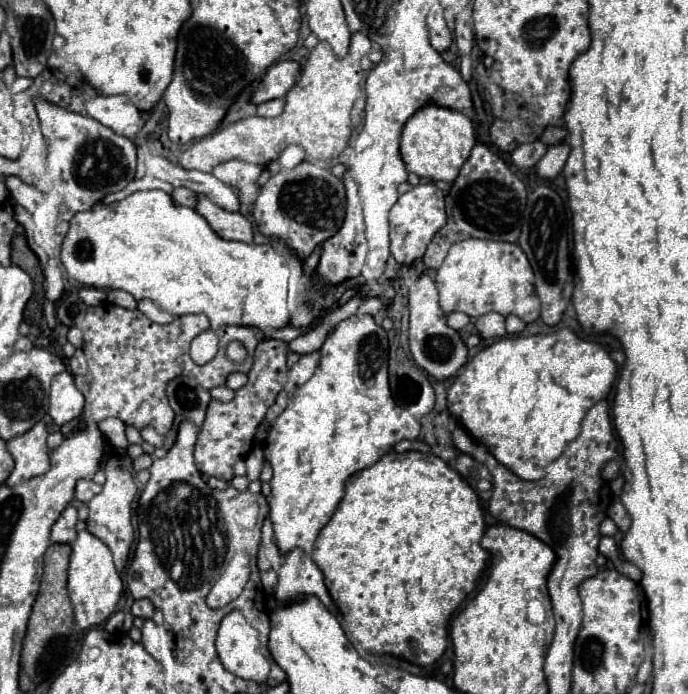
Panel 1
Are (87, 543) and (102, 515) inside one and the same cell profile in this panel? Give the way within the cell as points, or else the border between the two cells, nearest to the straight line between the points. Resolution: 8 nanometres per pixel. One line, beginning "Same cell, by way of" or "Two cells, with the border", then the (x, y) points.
Two cells, with the border (87, 530), (108, 545), (116, 567), (122, 571)

